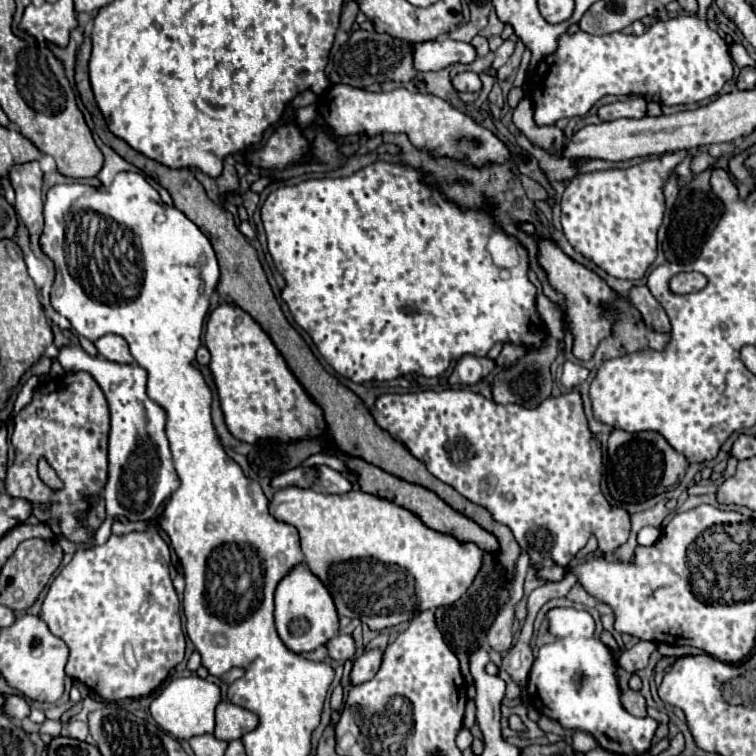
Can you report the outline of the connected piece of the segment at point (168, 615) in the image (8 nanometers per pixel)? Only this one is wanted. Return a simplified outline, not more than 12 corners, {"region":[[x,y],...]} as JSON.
{"region":[[154,525],[76,551],[40,617],[104,701],[184,659]]}

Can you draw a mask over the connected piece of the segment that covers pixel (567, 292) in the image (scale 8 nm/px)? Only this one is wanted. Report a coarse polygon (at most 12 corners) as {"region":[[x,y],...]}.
{"region":[[518,223],[540,245],[538,263],[564,295],[574,357],[592,359],[612,333],[600,301],[612,289],[570,259],[532,223]]}

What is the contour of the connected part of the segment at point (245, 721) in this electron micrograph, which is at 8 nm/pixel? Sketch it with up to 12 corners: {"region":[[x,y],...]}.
{"region":[[222,701],[216,731],[222,741],[242,739],[256,729],[256,713]]}

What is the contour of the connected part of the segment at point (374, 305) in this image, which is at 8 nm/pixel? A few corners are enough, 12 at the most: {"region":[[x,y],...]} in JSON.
{"region":[[414,169],[278,187],[282,299],[354,383],[548,335]]}

